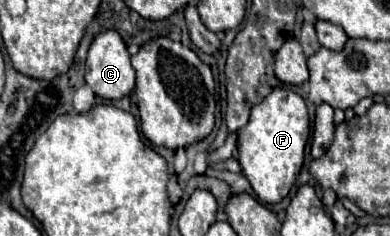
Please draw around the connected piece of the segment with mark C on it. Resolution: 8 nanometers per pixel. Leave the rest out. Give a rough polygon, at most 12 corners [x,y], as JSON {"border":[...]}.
{"border":[[117,31],[87,53],[85,81],[107,101],[133,93],[135,71]]}

